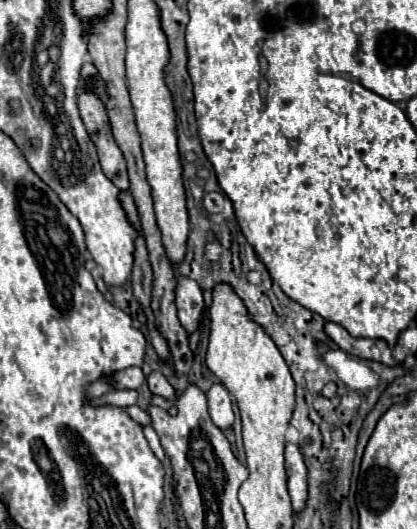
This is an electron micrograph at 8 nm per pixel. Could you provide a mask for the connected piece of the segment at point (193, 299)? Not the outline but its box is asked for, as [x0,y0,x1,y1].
[177,278,203,334]

